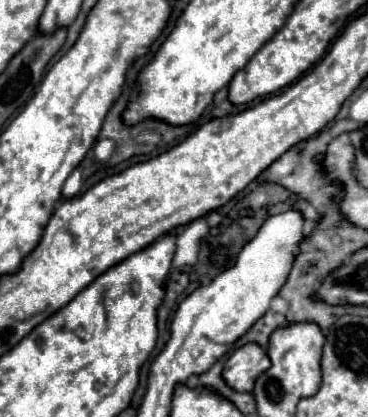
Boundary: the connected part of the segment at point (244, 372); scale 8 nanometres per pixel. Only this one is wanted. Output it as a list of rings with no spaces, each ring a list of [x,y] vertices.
[[[247,342],[229,356],[223,368],[223,378],[237,392],[251,392],[255,380],[267,372],[269,366],[271,360],[267,350],[257,342]]]

